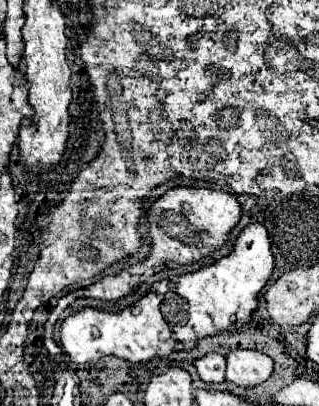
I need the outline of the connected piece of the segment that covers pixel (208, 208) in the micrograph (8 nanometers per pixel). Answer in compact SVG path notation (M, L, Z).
M173 188L169 190L163 198L159 198L151 210L147 212L147 226L149 226L149 236L151 236L151 254L145 262L137 264L137 266L129 266L125 270L121 270L117 276L105 276L101 282L71 292L67 296L63 296L59 300L59 304L55 306L49 322L45 328L55 326L57 318L59 318L59 310L69 308L75 298L95 298L95 300L103 300L103 302L119 302L121 298L133 294L133 290L137 286L141 286L147 278L151 278L153 274L161 272L163 268L171 268L171 266L187 266L193 262L199 262L207 256L211 256L217 248L225 246L225 242L229 240L231 230L237 226L237 222L243 216L243 208L237 202L237 198L233 194L227 194L223 190L205 190L205 188Z

